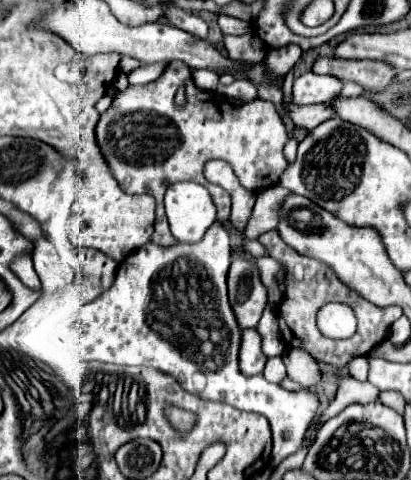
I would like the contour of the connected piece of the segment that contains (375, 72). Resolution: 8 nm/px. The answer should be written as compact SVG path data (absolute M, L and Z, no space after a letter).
M321 56L313 64L313 72L331 74L341 80L353 80L369 90L385 90L395 76L395 70L379 60L343 60Z

